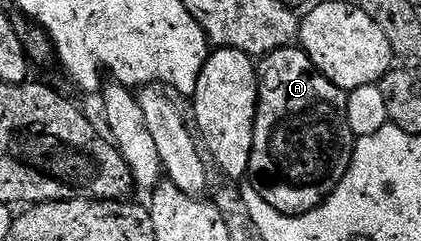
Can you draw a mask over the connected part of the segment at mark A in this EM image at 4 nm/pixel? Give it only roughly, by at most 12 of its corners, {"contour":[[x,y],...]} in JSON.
{"contour":[[302,48],[262,55],[247,169],[276,215],[335,191],[347,94]]}

